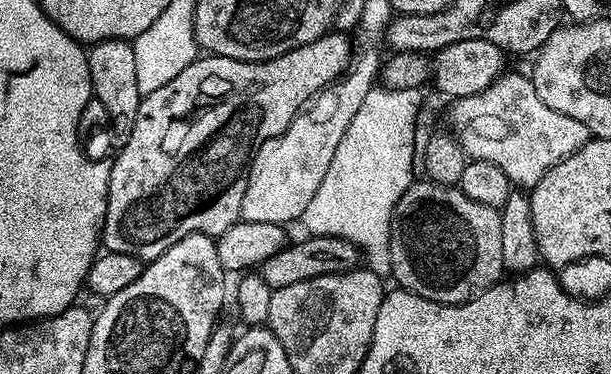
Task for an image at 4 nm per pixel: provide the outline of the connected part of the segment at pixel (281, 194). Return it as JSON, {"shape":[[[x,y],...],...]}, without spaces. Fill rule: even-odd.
{"shape":[[[363,46],[359,50],[358,47],[346,71],[313,95],[295,113],[285,132],[265,140],[265,144],[256,148],[251,165],[247,167],[245,196],[241,196],[239,216],[242,221],[288,224],[294,218],[295,221],[302,219],[309,200],[313,200],[317,188],[321,188],[321,180],[325,180],[325,172],[329,172],[333,152],[337,152],[337,144],[341,144],[345,128],[349,128],[365,96],[375,89],[380,78],[381,53],[378,48]]]}

